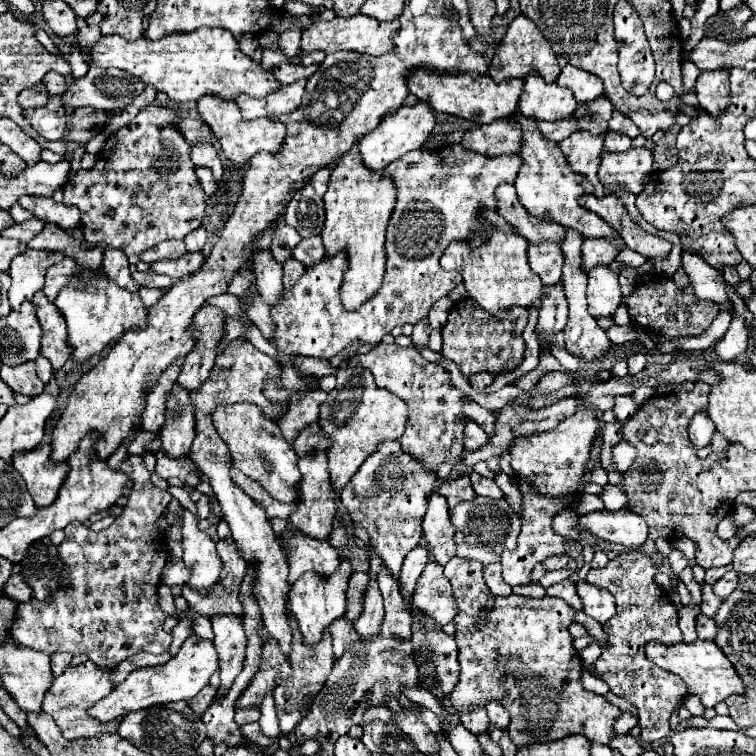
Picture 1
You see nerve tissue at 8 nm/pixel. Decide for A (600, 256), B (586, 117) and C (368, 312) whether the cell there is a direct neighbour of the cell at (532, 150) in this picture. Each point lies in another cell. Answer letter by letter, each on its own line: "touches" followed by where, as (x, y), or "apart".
A: touches (604, 238)
B: apart
C: touches (519, 167)

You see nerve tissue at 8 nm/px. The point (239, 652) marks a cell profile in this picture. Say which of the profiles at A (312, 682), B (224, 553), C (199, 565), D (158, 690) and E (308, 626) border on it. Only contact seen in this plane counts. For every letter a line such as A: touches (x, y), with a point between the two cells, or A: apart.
A: apart
B: touches (228, 614)
C: apart
D: touches (217, 655)
E: apart

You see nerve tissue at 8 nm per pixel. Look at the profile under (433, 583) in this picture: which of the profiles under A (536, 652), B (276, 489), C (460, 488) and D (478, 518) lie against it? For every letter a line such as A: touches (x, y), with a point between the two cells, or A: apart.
A: touches (452, 592)
B: apart
C: apart
D: apart

